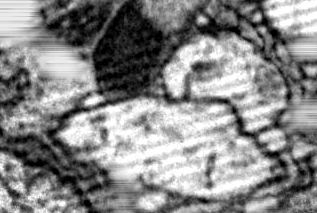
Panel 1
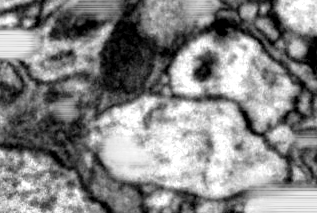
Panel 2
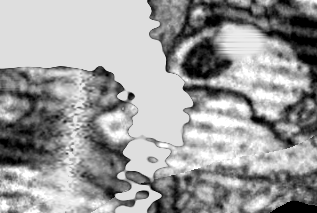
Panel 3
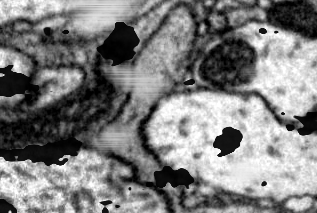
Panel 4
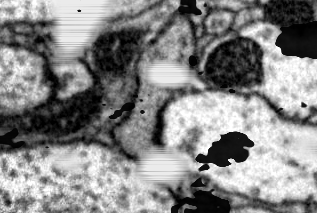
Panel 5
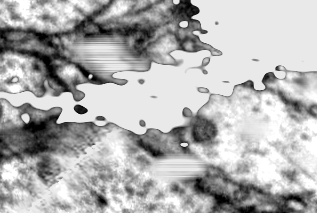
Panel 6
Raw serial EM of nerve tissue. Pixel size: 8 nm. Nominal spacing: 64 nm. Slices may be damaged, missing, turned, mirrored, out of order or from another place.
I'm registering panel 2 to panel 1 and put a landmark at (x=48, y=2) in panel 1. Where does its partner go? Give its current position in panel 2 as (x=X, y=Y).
(x=48, y=2)

